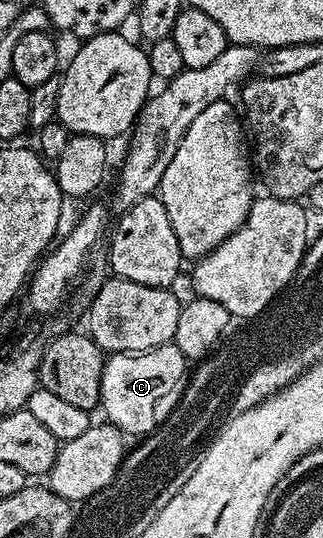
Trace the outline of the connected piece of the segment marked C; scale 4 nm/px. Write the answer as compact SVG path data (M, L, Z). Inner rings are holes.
M173 341L141 353L114 353L102 364L100 411L127 436L146 437L174 413L188 382L188 360Z

